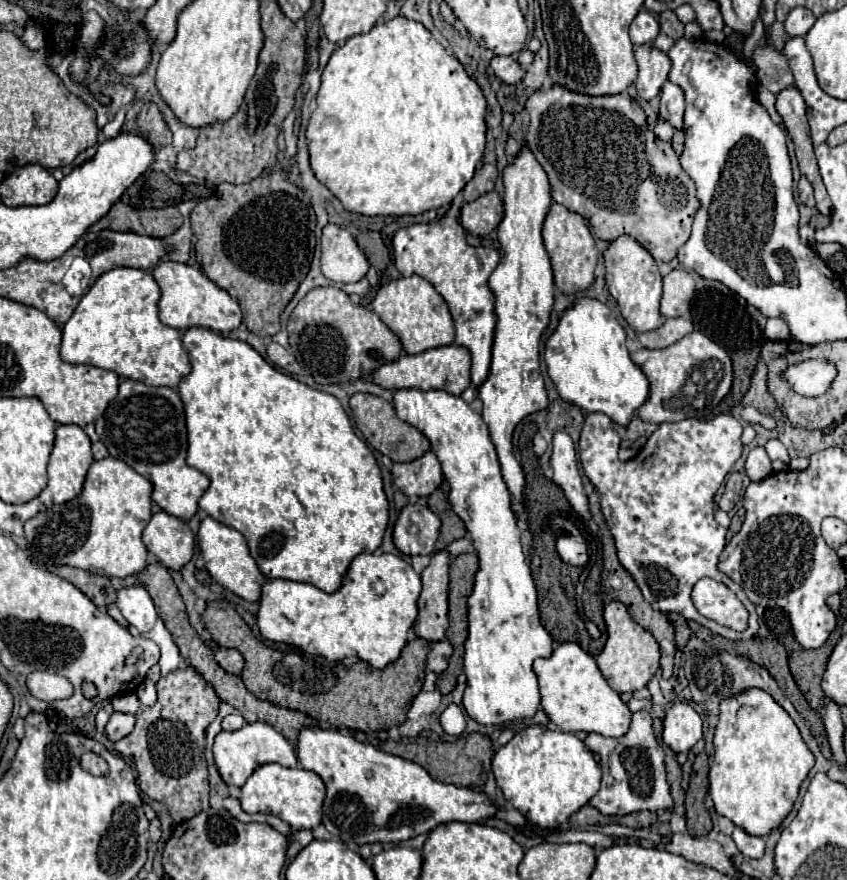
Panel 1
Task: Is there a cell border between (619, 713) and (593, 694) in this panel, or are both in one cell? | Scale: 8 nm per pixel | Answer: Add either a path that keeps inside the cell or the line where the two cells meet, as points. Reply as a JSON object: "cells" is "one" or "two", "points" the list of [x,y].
{"cells":"one","points":[[606,702]]}

